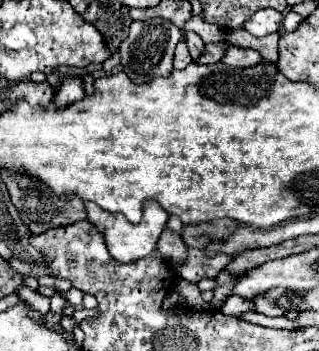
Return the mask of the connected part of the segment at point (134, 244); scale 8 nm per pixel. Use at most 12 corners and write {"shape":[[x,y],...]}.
{"shape":[[145,204],[139,224],[99,206],[85,206],[121,264],[157,248],[169,214]]}

